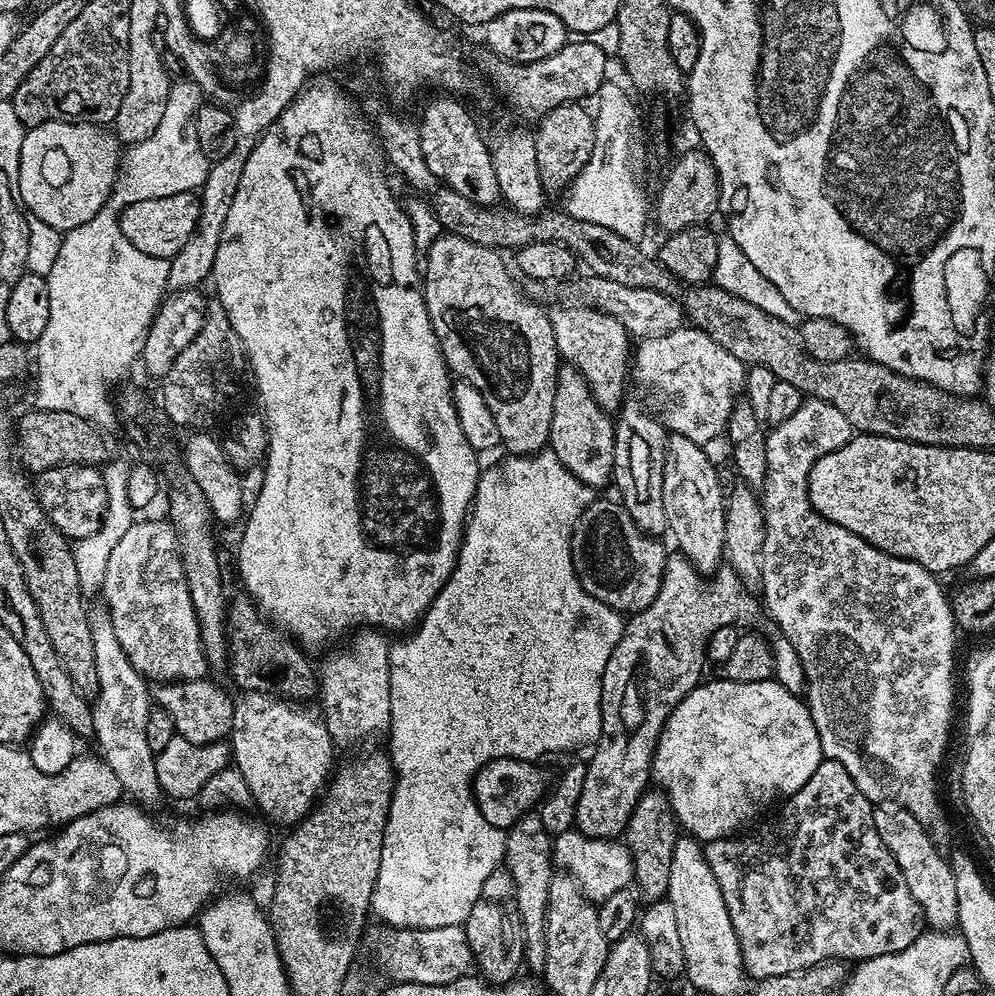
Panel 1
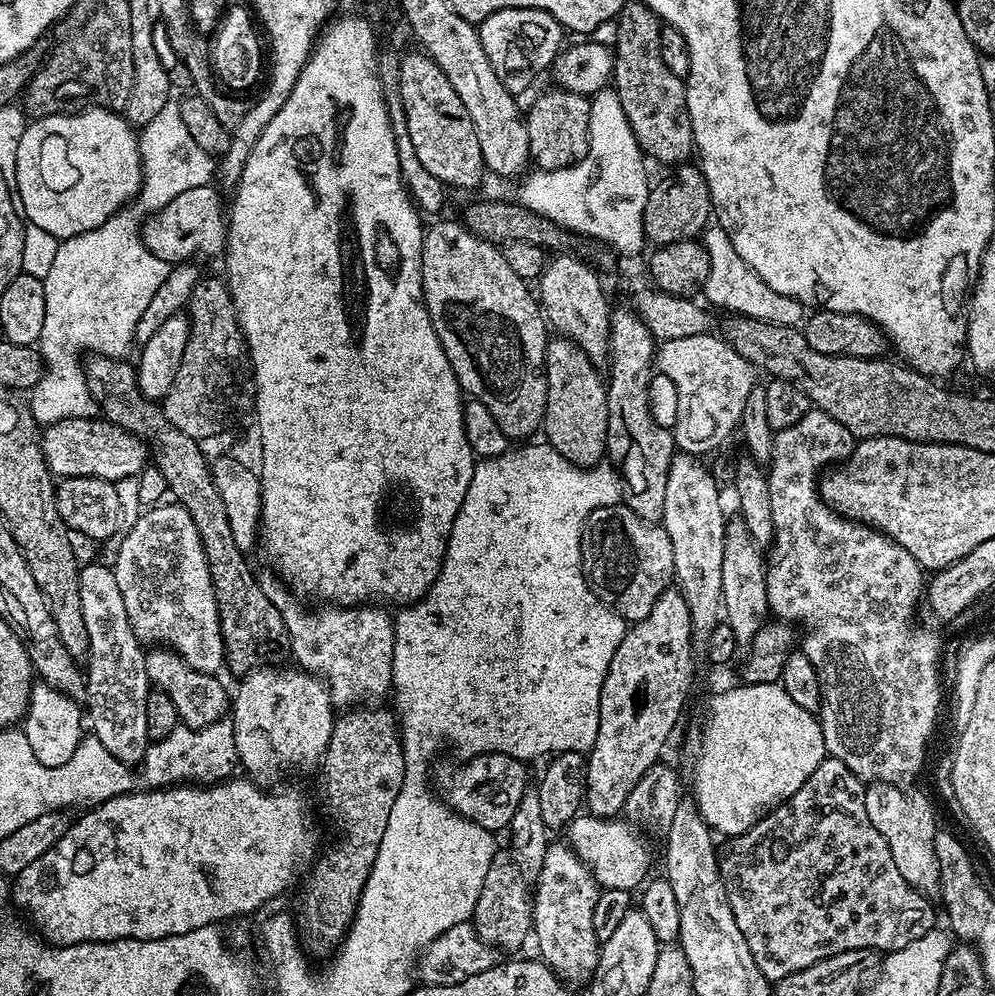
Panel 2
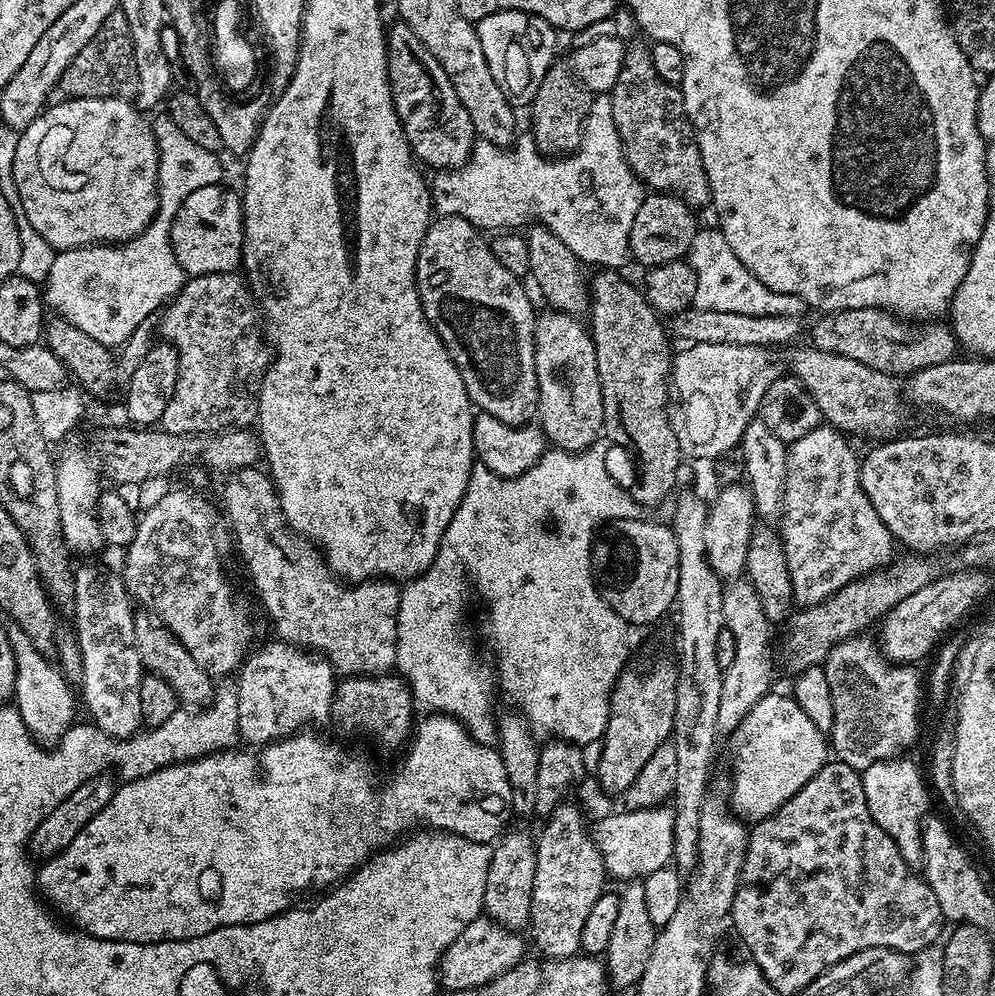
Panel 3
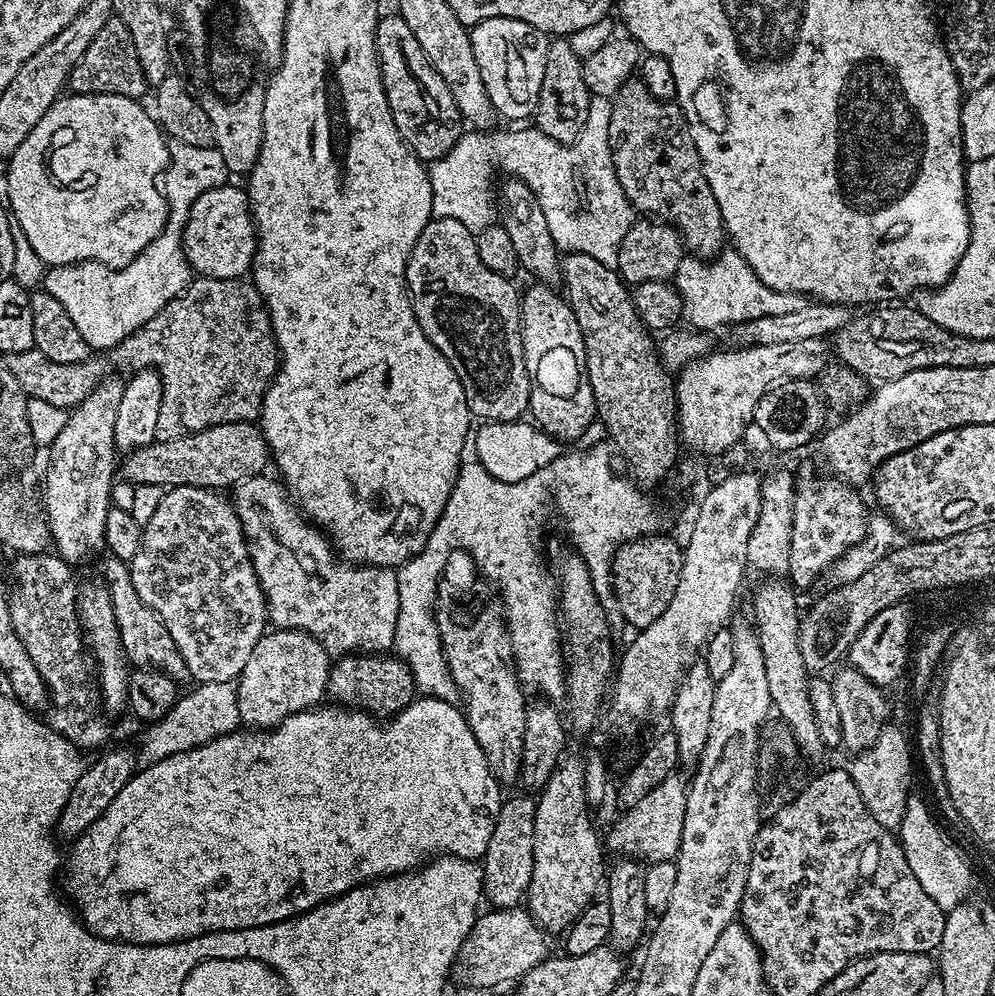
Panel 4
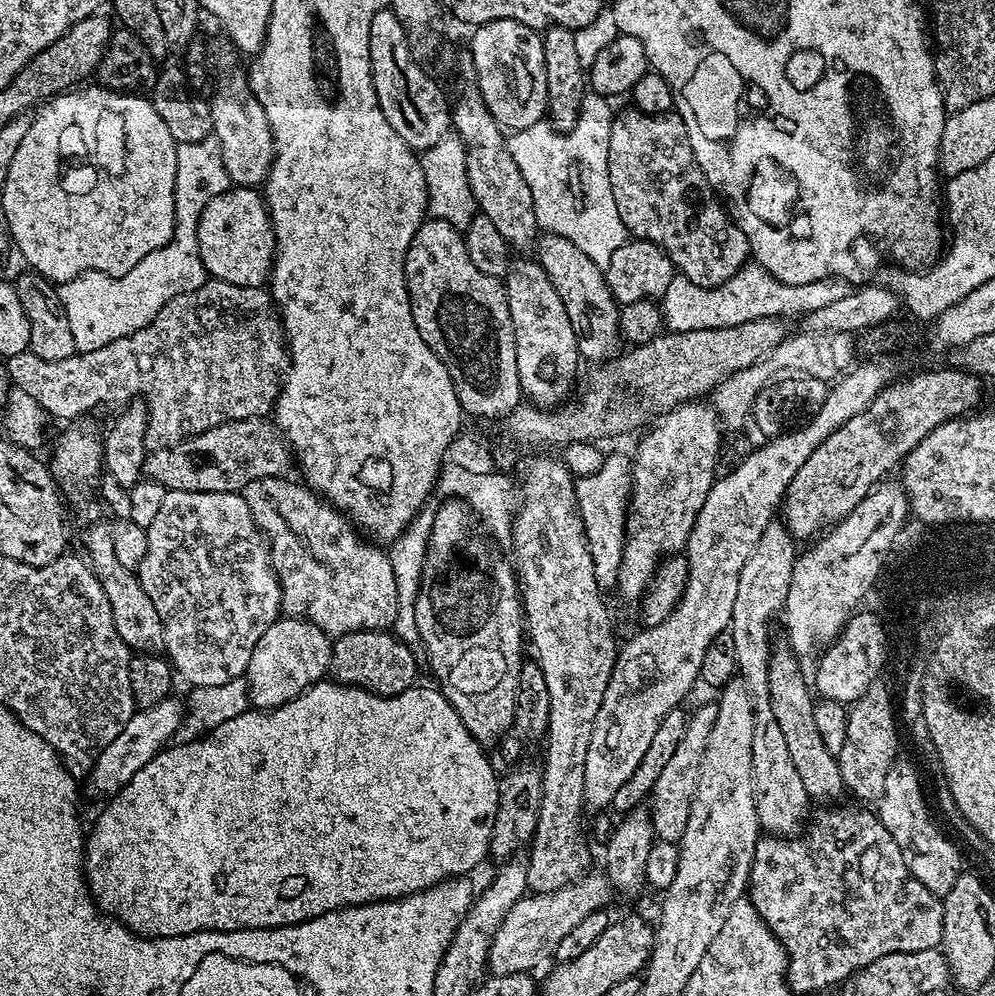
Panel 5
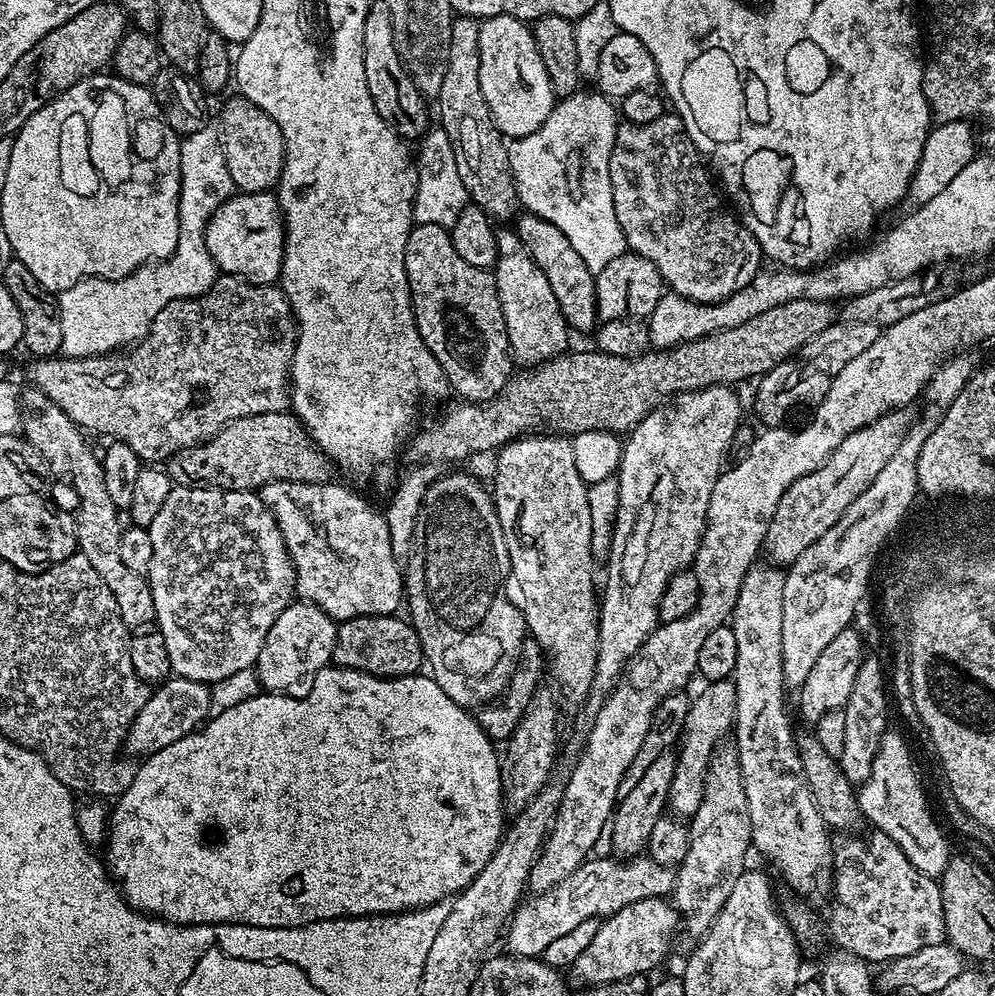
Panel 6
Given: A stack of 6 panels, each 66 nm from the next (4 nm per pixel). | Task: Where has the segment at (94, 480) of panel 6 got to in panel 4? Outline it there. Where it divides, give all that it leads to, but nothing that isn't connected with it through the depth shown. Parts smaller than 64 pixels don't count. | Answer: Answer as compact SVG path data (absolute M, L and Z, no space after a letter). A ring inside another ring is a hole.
M108 554L105 557L100 576L104 584L111 589L112 600L116 604L116 619L120 622L120 640L124 644L124 655L134 657L136 668L156 668L159 672L165 672L171 680L187 681L190 673L186 662L174 646L174 638L170 638L170 630L166 630L162 614L158 614L153 608L146 606L142 598L138 598L138 590L134 590L131 567L117 556Z

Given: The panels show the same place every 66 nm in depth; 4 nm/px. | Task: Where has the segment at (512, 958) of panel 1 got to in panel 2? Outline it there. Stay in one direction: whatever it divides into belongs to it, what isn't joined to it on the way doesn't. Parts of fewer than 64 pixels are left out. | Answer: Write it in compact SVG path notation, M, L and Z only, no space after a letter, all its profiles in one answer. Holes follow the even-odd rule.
M508 850L497 851L490 870L486 870L486 878L482 878L482 890L470 923L482 942L497 950L505 948L508 954L515 953L512 951L522 947L532 932L532 901L529 881L524 879L524 871L517 866L515 856Z

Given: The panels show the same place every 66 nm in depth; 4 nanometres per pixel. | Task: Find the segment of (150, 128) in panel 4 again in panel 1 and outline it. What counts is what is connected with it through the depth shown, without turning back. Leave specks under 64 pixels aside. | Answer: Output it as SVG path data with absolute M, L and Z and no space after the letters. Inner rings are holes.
M51 120L28 128L22 142L22 154L18 166L18 186L22 190L19 203L31 215L37 216L46 225L52 226L61 233L71 228L82 226L82 222L90 222L98 210L107 202L108 195L116 185L120 170L122 145L107 127L99 124L82 124L70 120Z

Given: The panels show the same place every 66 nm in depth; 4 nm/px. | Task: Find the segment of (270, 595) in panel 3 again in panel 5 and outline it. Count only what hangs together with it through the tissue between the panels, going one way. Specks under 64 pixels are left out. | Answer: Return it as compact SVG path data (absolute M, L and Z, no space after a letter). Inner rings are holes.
M284 476L258 478L258 482L250 482L244 487L242 493L254 522L270 541L272 569L280 580L283 615L303 617L320 627L329 638L358 630L391 629L398 614L398 590L388 552L365 539L356 525L339 508L327 503L325 497L303 483L295 484L288 479Z

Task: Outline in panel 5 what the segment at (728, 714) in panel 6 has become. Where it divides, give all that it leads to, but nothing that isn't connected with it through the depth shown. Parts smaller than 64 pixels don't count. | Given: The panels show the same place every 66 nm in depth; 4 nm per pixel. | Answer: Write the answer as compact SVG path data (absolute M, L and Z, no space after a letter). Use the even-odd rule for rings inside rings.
M712 702L702 705L696 713L688 716L688 725L682 734L682 742L678 742L666 770L658 774L658 782L654 782L650 793L650 815L652 831L661 841L678 842L686 830L686 818L690 818L690 806L694 790L698 786L698 766L702 766L706 742L710 738L715 717L716 706Z

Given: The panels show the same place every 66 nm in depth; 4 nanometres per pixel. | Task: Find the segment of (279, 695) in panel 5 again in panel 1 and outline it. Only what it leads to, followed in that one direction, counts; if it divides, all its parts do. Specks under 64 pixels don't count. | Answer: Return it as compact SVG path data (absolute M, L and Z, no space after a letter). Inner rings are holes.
M247 692L241 697L233 705L232 731L228 735L233 765L243 776L255 806L257 804L264 813L280 823L294 826L312 811L331 779L335 765L335 741L323 719L315 717L299 701L286 700L267 692Z

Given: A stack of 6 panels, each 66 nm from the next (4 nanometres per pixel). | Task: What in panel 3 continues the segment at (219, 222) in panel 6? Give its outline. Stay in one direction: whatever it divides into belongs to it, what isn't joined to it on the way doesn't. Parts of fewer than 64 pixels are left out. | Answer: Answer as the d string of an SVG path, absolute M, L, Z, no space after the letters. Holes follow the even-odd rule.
M207 184L194 190L194 194L190 194L190 198L186 198L188 204L182 202L184 212L178 210L180 228L184 228L184 232L180 232L180 236L184 236L184 248L188 248L188 236L192 236L192 244L200 244L200 248L204 248L204 244L212 244L212 256L208 256L208 252L200 252L200 256L180 256L177 261L184 266L185 273L195 273L195 275L201 276L211 272L236 272L241 267L244 259L242 196L239 191L234 192L228 186L223 192L216 192L219 186L220 184ZM216 200L220 200L220 208L216 208ZM216 212L220 212L220 256L216 256L216 240L204 240L204 236L216 236L216 220L212 220L212 216L216 216ZM188 228L192 228L192 232L188 232Z

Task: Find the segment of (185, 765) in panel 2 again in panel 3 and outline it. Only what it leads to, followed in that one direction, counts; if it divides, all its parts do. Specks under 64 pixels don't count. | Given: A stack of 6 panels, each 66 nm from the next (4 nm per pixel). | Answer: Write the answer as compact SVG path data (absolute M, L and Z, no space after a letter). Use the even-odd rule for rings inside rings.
M231 687L221 692L219 689L210 703L199 710L178 710L167 722L162 722L162 726L141 730L126 740L114 738L114 748L122 754L122 762L118 766L119 779L124 782L137 780L172 764L184 764L188 760L223 752L231 749L238 737L238 698Z

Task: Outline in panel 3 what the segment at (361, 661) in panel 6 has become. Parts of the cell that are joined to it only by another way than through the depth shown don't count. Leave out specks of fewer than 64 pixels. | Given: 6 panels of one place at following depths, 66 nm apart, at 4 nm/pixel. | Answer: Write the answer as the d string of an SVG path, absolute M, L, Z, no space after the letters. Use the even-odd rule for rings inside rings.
M346 676L336 685L330 720L348 736L365 736L384 748L403 749L414 728L412 712L414 713L412 692L403 676Z

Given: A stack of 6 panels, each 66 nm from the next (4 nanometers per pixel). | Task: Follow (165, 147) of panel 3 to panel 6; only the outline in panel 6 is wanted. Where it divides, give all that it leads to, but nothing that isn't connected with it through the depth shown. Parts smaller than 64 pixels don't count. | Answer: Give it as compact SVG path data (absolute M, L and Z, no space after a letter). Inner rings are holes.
M206 126L194 134L183 137L180 142L180 201L178 202L178 246L174 254L163 262L139 268L131 276L120 280L103 280L97 276L89 276L79 280L74 286L59 293L58 305L62 324L62 344L60 352L69 356L102 356L115 353L123 344L135 345L143 340L150 330L154 318L171 300L191 300L209 292L212 283L218 279L218 269L214 258L210 258L210 250L206 250L206 230L212 215L228 199L234 195L230 170L226 170L226 158L222 136L215 127Z

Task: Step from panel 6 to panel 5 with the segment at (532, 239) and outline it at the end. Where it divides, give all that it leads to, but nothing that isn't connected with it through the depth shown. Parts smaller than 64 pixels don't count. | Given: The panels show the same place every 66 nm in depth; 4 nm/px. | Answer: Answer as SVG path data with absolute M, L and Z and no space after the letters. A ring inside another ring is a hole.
M544 234L538 240L538 259L546 270L550 282L554 282L554 290L558 290L558 298L562 298L562 306L566 306L566 315L570 318L570 326L574 326L574 334L578 338L578 350L585 361L600 362L612 358L621 351L620 335L621 305L612 297L610 286L604 277L604 268L590 262L570 238Z

